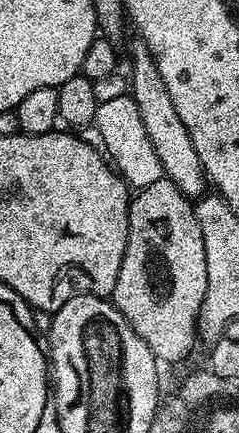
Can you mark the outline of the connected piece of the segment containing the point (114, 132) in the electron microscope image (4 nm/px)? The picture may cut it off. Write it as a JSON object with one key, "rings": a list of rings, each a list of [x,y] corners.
{"rings":[[[119,94],[107,100],[102,99],[97,106],[95,130],[103,142],[102,147],[110,158],[114,169],[125,179],[126,183],[134,191],[147,188],[147,184],[155,184],[155,180],[164,177],[162,165],[147,137],[147,130],[143,126],[143,120],[139,115],[138,106],[132,95]]]}

